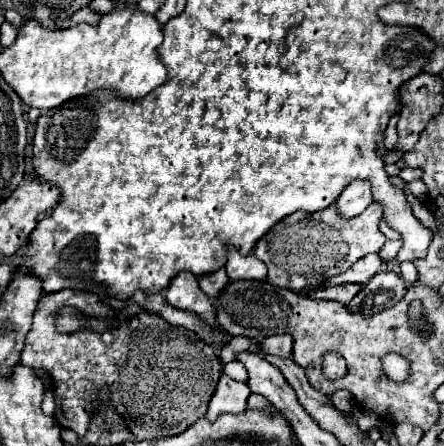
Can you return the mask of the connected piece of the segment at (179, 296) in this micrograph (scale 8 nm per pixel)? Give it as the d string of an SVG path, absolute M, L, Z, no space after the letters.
M180 272L172 284L166 290L166 300L170 306L178 308L178 310L188 310L194 312L204 324L208 324L212 330L218 330L218 322L216 322L216 312L208 300L208 296L200 290L198 280L188 274L188 272Z

